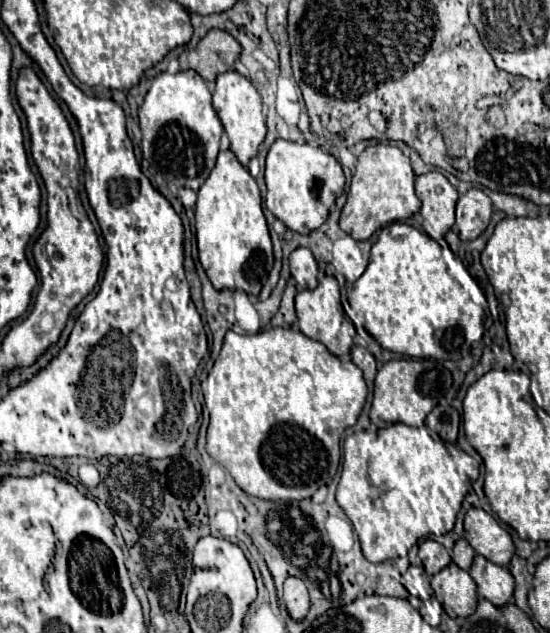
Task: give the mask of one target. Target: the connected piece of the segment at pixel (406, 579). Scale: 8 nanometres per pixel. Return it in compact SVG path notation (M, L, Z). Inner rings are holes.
M410 566L401 577L401 583L410 595L421 600L431 598L433 590L430 586L430 576L426 574L423 567Z

